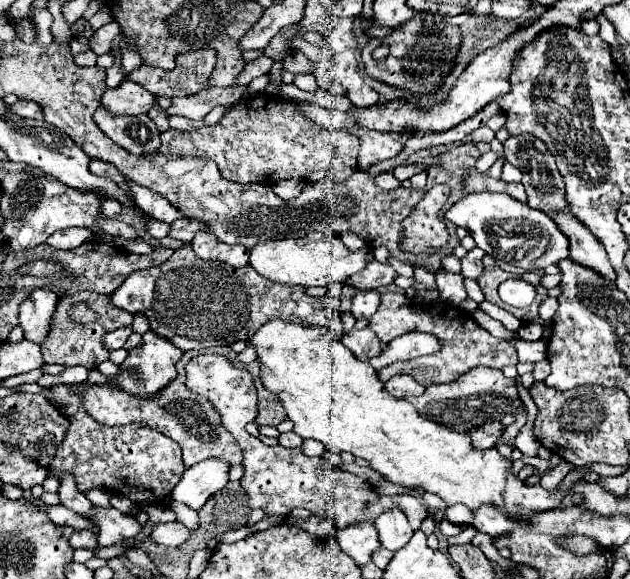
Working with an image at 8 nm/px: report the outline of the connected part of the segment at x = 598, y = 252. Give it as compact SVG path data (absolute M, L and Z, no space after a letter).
M550 213L554 223L562 233L566 233L570 241L570 257L580 265L586 265L600 273L608 283L614 283L614 269L610 269L610 261L600 241L592 237L592 233L572 215L572 213Z

